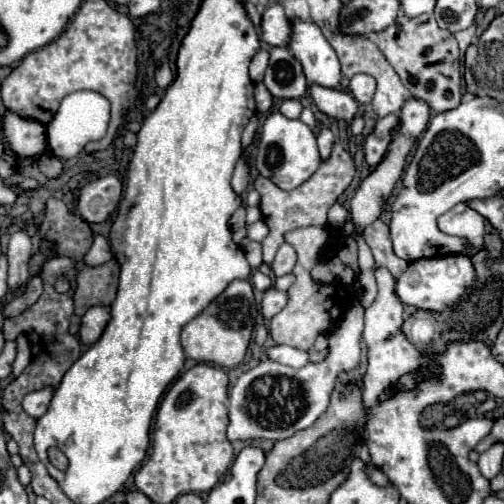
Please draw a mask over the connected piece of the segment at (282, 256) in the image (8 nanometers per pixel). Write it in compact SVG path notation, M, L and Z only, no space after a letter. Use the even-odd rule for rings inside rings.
M283 243L275 255L275 261L271 263L271 269L275 273L275 277L283 277L287 273L293 271L293 265L297 261L297 253L289 243Z

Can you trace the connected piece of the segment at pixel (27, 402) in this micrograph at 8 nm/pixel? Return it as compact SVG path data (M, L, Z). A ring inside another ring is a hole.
M47 387L47 389L39 389L39 391L27 393L25 399L23 399L25 413L31 415L33 419L39 419L47 411L47 407L49 407L49 403L53 399L53 391L55 391L53 387Z

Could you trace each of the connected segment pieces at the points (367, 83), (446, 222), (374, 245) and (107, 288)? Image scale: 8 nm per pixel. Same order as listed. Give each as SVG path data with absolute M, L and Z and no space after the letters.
M359 73L351 79L351 85L349 85L349 91L351 95L359 101L359 103L369 103L373 99L373 93L375 93L375 79L371 75L365 75L365 73Z
M465 203L455 205L447 213L443 213L437 221L439 229L447 235L463 237L473 247L483 247L483 217L467 207Z
M377 219L373 221L367 229L365 229L365 239L367 239L367 245L371 247L373 251L373 257L375 257L375 269L377 267L387 267L391 271L391 275L395 279L399 279L399 275L409 267L407 261L399 259L395 253L393 253L393 247L391 247L391 237L389 237L389 227Z
M109 261L99 267L79 267L77 289L73 293L75 315L71 319L71 333L79 331L79 321L83 313L93 305L111 305L117 295L119 263Z

